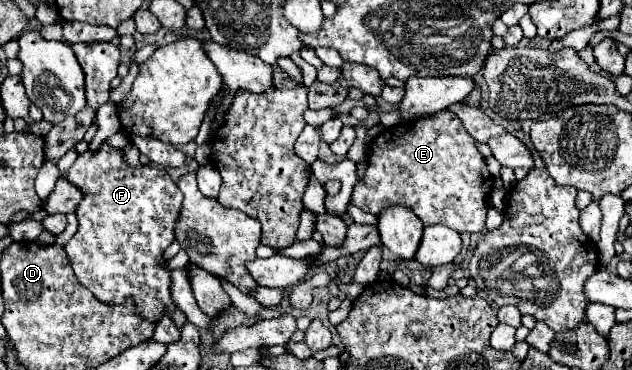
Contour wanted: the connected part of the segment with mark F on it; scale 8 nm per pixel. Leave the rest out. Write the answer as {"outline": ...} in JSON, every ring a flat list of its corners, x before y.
{"outline":[[104,142,98,152,86,150,84,154,80,154,72,164,72,168,64,174,64,178,76,184,78,188,82,188,86,194,76,210,78,224,80,224,78,232,64,246,72,260,72,268,80,284,86,286,98,300,108,304,122,304,128,296,132,296,138,312,146,320,158,322,164,310,168,310,172,320,178,326,184,326,186,318,172,304,170,298,170,270,162,262,162,252,174,240,174,224,178,220,180,202,182,202,182,192,178,190,170,174,158,166,130,168,122,158,122,150,116,150]]}

